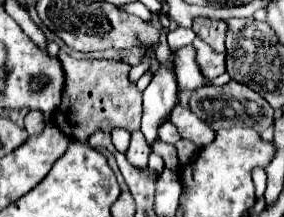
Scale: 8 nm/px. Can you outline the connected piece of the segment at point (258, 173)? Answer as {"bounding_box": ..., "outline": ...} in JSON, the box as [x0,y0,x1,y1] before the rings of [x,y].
{"bounding_box":[252,167,266,198],"outline":[[[256,167],[252,171],[252,179],[255,185],[256,198],[260,198],[261,196],[263,196],[266,188],[266,172],[264,171],[264,169]]]}

